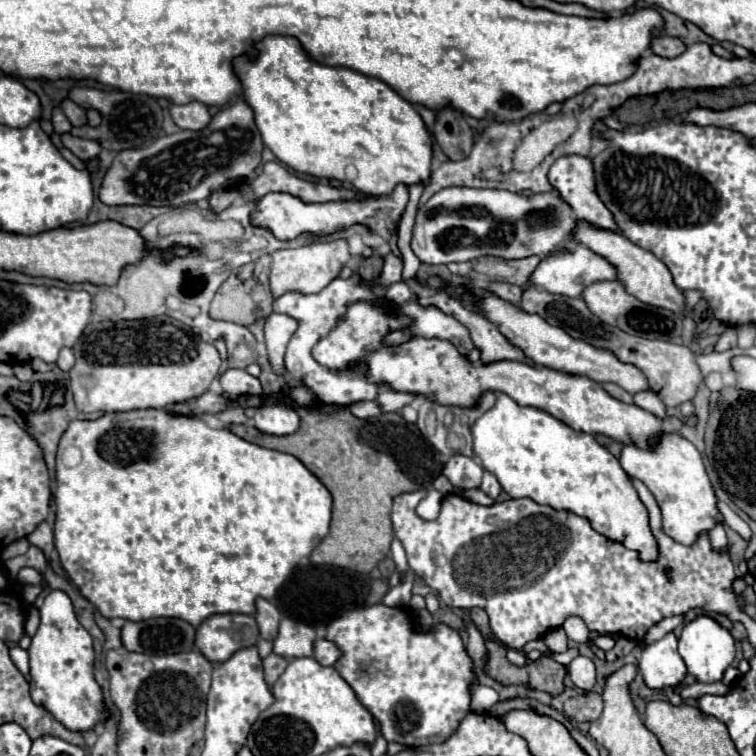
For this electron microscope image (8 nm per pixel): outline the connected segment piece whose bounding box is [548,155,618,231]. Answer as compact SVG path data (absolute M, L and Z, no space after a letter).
M564 155L564 157L556 159L548 171L548 181L554 187L554 193L558 193L558 197L572 207L572 211L576 213L576 217L580 221L588 221L588 223L602 227L602 229L618 231L612 213L604 207L604 203L600 201L600 197L594 191L594 169L592 169L592 161L588 157Z

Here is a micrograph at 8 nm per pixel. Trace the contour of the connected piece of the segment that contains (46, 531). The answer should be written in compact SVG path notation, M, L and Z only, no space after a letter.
M42 521L26 539L28 539L32 545L40 547L40 549L46 553L46 558L48 560L56 552L52 525L50 525L48 521Z

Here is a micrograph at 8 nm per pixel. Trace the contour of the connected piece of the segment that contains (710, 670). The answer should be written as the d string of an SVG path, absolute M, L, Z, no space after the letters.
M698 615L694 621L690 621L682 629L682 635L678 641L678 651L686 663L688 675L694 675L696 681L700 681L700 683L716 683L716 681L722 681L724 671L732 665L734 655L736 655L736 645L734 645L734 637L730 635L728 629L718 625L712 617Z

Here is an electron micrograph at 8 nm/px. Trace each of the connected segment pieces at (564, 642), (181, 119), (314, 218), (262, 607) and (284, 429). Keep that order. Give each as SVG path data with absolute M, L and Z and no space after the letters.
M554 629L554 631L550 631L550 633L544 637L544 643L546 643L546 647L552 649L552 651L566 651L566 649L568 649L568 639L566 639L564 629Z
M192 101L186 105L170 103L170 115L180 129L192 129L192 131L204 129L210 121L208 107L204 103L198 103L198 101Z
M404 183L396 185L396 189L390 195L365 195L364 199L332 201L332 203L304 203L288 193L268 193L260 201L256 201L252 213L252 225L272 229L272 233L278 239L294 239L304 231L310 231L314 235L326 235L350 227L354 223L374 225L378 221L386 221L388 227L394 231L406 209L406 203L408 203L408 185Z
M266 599L256 601L256 621L260 627L260 637L266 641L274 641L278 635L278 625L280 625L280 611L276 605L272 605Z
M266 403L266 405L256 407L254 425L262 433L290 435L290 433L298 431L300 417L298 417L296 409L292 409L286 403Z

